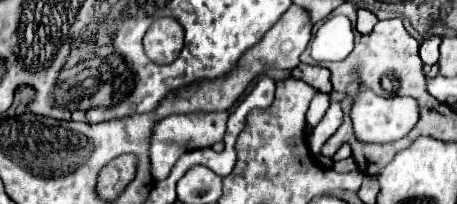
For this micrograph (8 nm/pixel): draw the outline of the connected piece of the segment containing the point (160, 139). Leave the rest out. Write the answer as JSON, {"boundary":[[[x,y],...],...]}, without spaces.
{"boundary":[[[195,112],[195,114],[171,114],[167,118],[161,118],[149,138],[149,158],[151,158],[151,176],[155,182],[167,178],[171,166],[177,162],[179,154],[185,150],[195,148],[207,148],[215,142],[221,142],[225,136],[225,124],[227,124],[227,112]]]}

